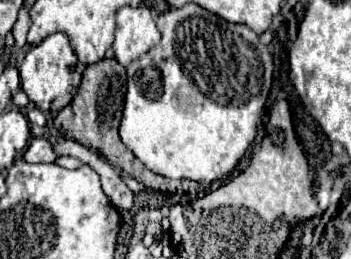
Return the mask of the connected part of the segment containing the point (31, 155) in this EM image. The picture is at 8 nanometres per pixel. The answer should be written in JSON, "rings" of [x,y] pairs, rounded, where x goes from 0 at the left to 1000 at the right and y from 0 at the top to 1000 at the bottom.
{"rings":[[[117,529],[94,533],[74,575],[74,591],[68,591],[68,614],[80,629],[148,629],[157,625],[160,610],[162,598],[142,568],[137,541]]]}

